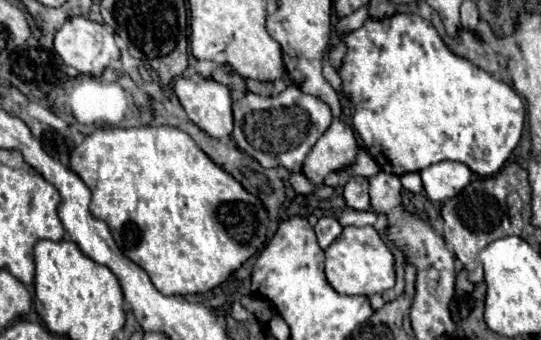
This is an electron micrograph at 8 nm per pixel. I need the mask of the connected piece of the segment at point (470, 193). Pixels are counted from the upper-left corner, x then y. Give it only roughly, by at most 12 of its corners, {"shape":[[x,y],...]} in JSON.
{"shape":[[474,179],[442,205],[444,239],[472,283],[478,253],[512,229],[508,179]]}

